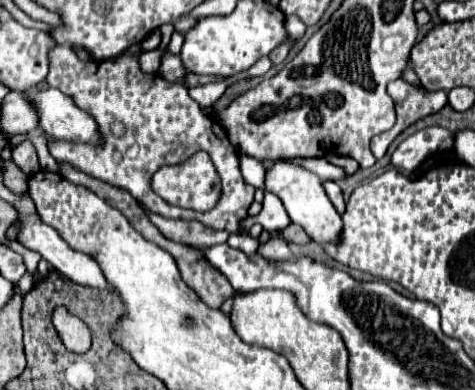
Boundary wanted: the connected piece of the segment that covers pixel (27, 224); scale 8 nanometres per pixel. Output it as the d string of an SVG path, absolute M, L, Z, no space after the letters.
M37 214L29 216L29 218L21 218L19 216L17 222L21 224L19 242L25 244L29 250L39 252L57 272L61 272L63 276L67 276L75 284L81 284L81 286L87 286L87 288L97 288L97 290L111 290L111 284L107 282L107 278L105 278L103 270L99 268L99 264L93 262L91 256L87 256L83 252L77 252L67 242L63 242L63 238L59 238L59 234L51 226L45 226Z

